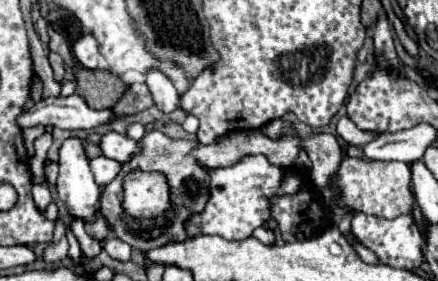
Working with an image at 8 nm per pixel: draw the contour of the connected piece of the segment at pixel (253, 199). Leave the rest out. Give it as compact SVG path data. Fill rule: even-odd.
M263 155L245 157L233 167L217 167L209 169L209 203L205 211L199 215L199 227L207 235L221 235L223 239L247 239L255 227L269 219L269 197L279 193L297 193L299 191L299 177L289 175L287 169L271 165ZM281 175L287 175L285 185L279 185Z

